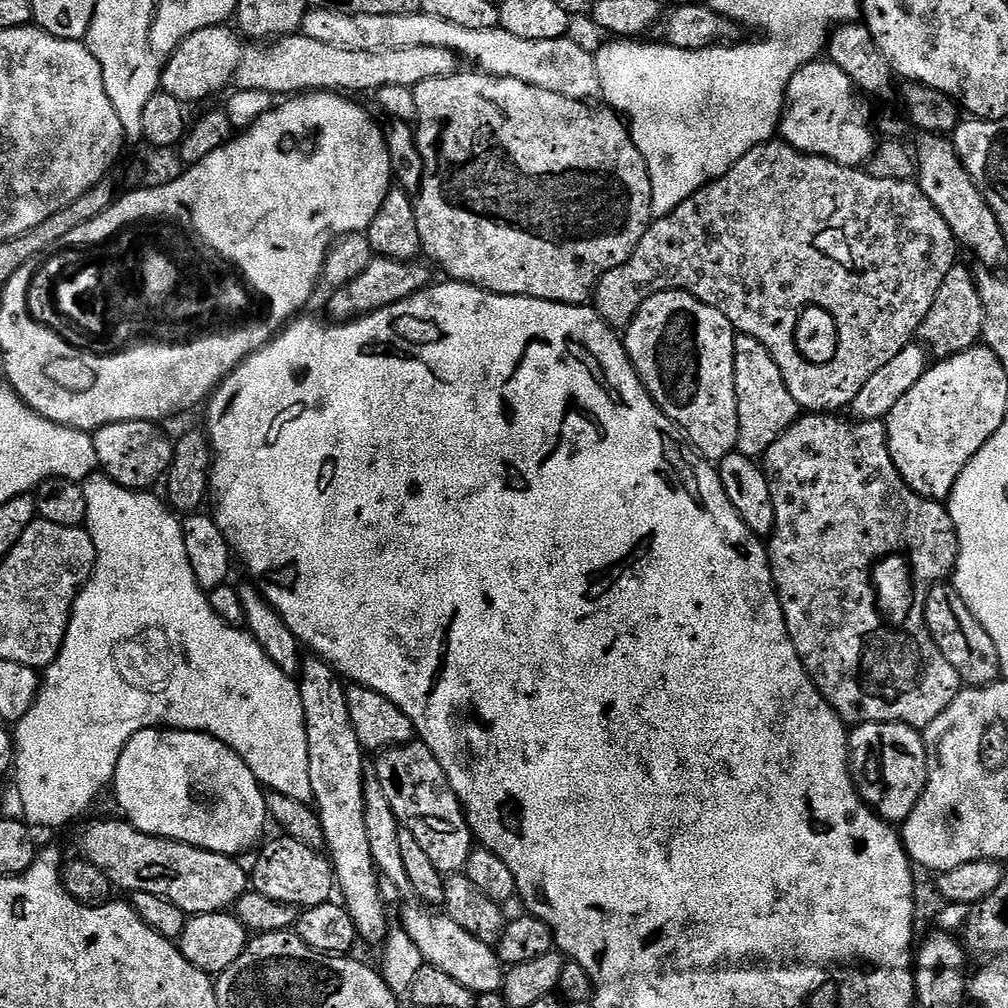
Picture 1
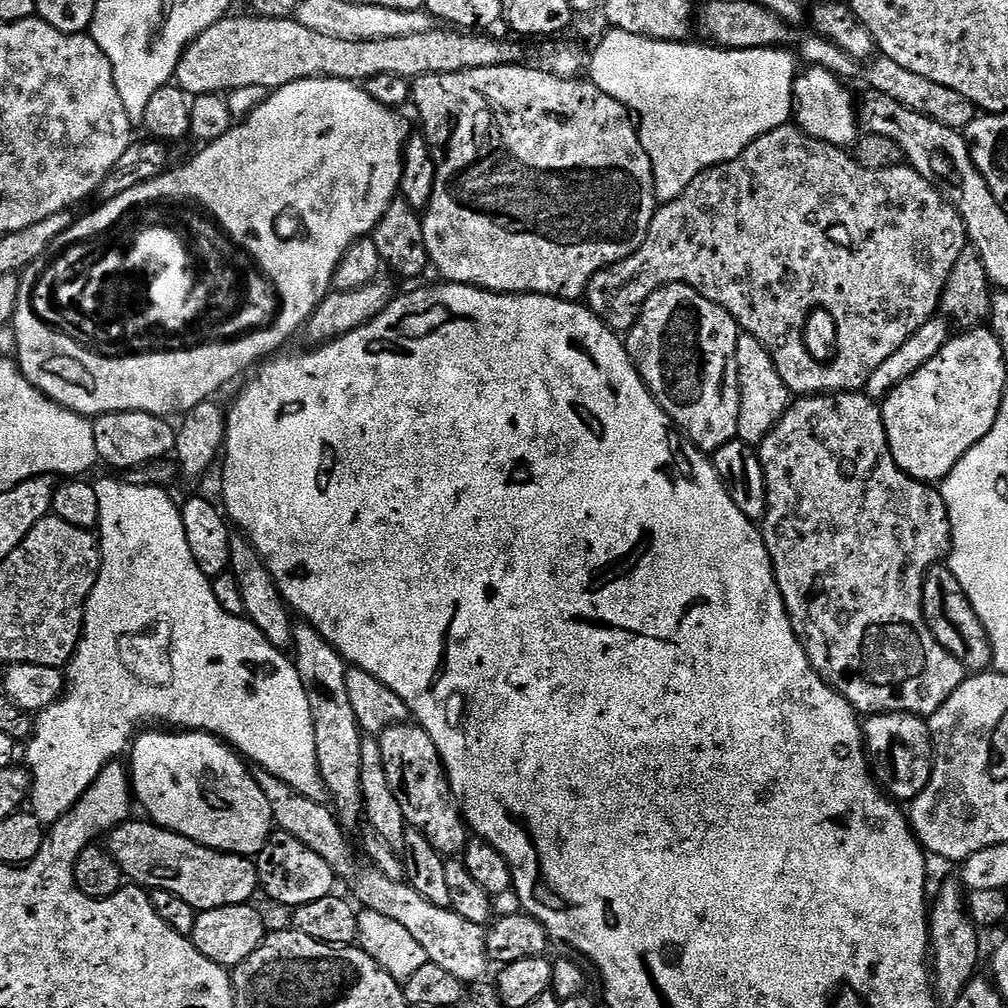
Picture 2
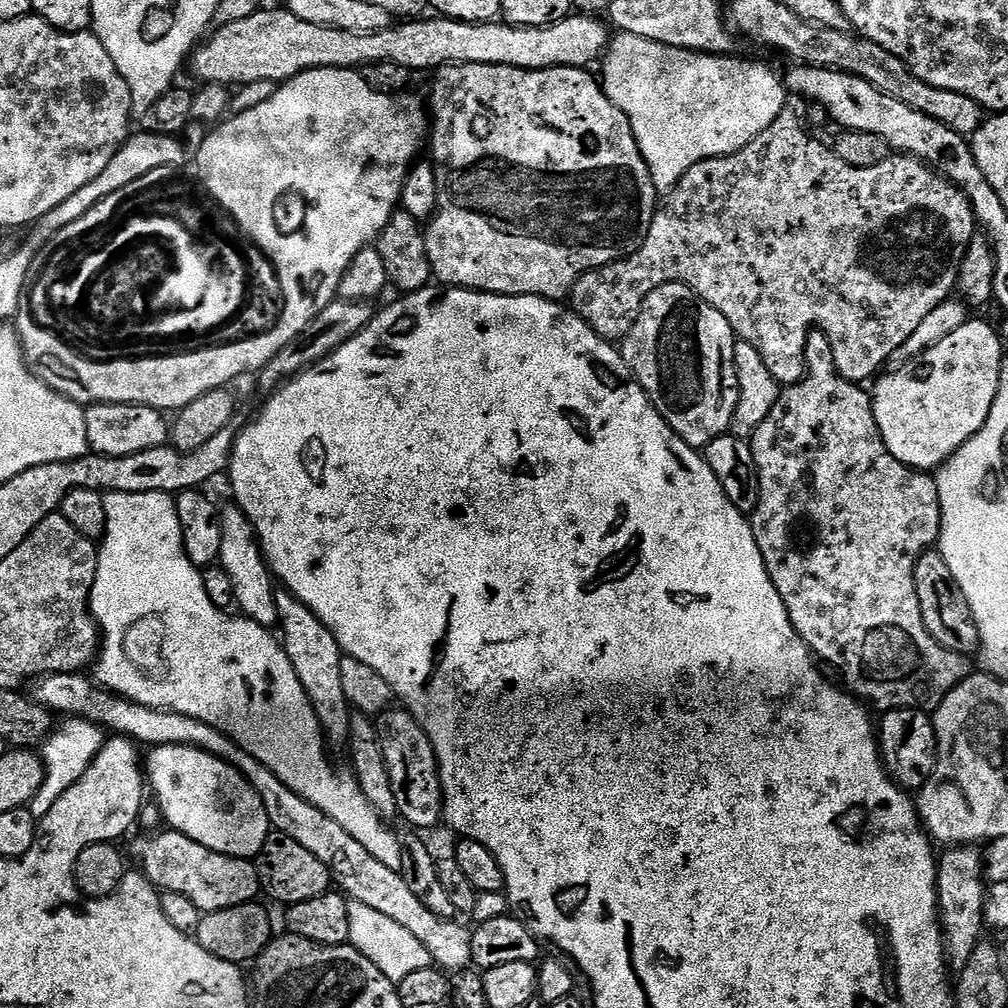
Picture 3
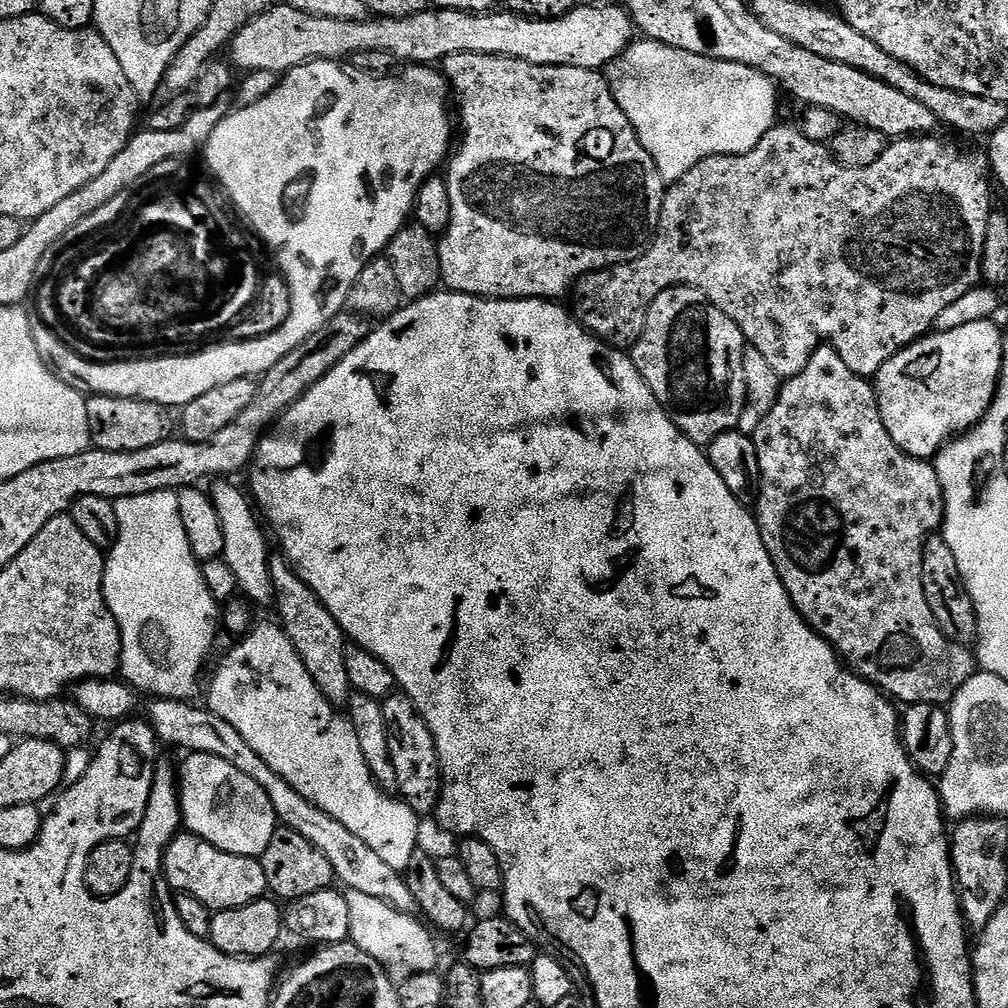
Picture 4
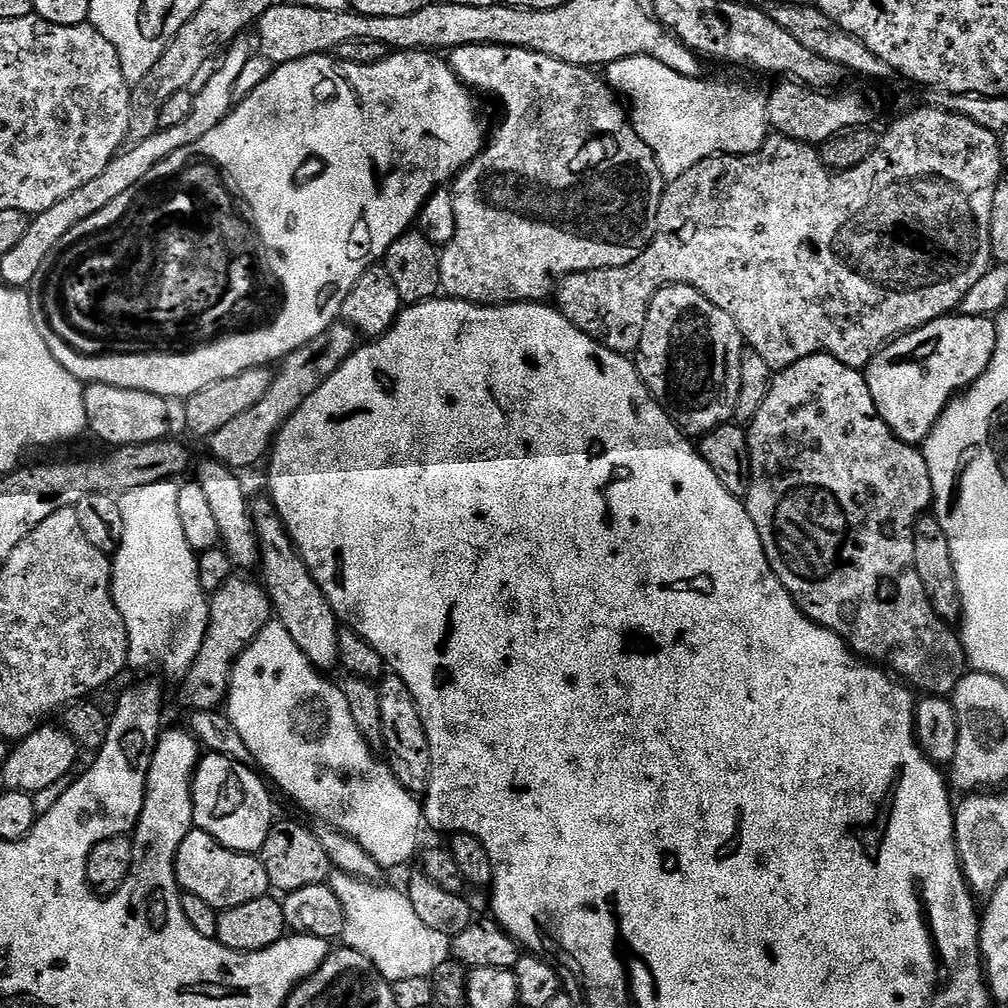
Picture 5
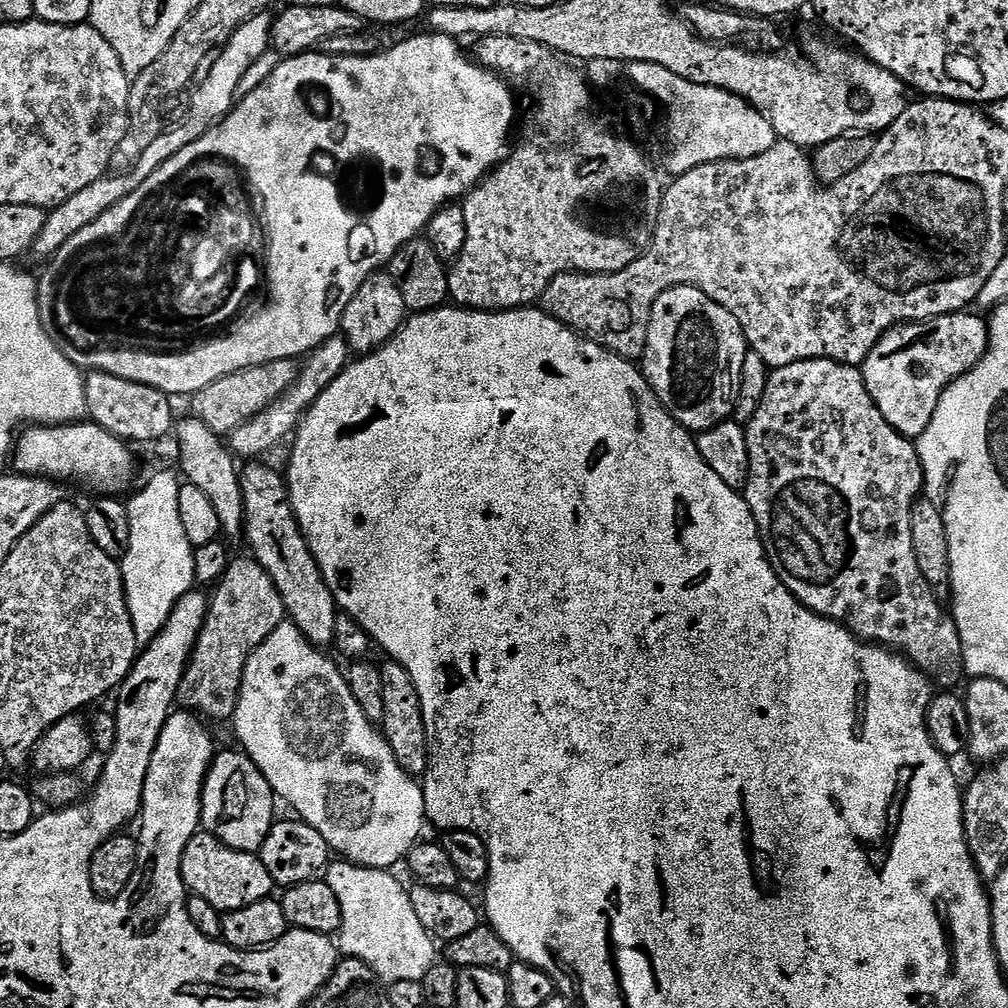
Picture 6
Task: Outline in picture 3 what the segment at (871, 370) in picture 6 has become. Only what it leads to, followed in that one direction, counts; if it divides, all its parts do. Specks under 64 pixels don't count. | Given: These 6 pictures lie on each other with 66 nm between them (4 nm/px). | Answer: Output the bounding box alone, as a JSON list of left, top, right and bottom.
[870,318,1006,473]

